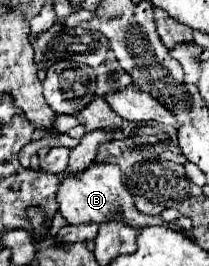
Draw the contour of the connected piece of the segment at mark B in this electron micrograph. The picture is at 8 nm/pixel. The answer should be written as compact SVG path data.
M91 164L91 168L87 168L83 174L77 174L77 176L63 174L61 188L57 192L57 202L59 202L59 212L63 214L67 224L73 224L73 226L91 224L91 222L103 224L107 220L115 220L117 214L121 214L121 222L135 228L135 230L143 230L147 226L161 226L163 224L167 228L175 228L175 230L183 232L185 236L191 236L183 228L177 228L169 222L165 222L161 216L141 214L133 204L133 196L125 186L125 180L121 176L119 166L115 166L115 164Z

